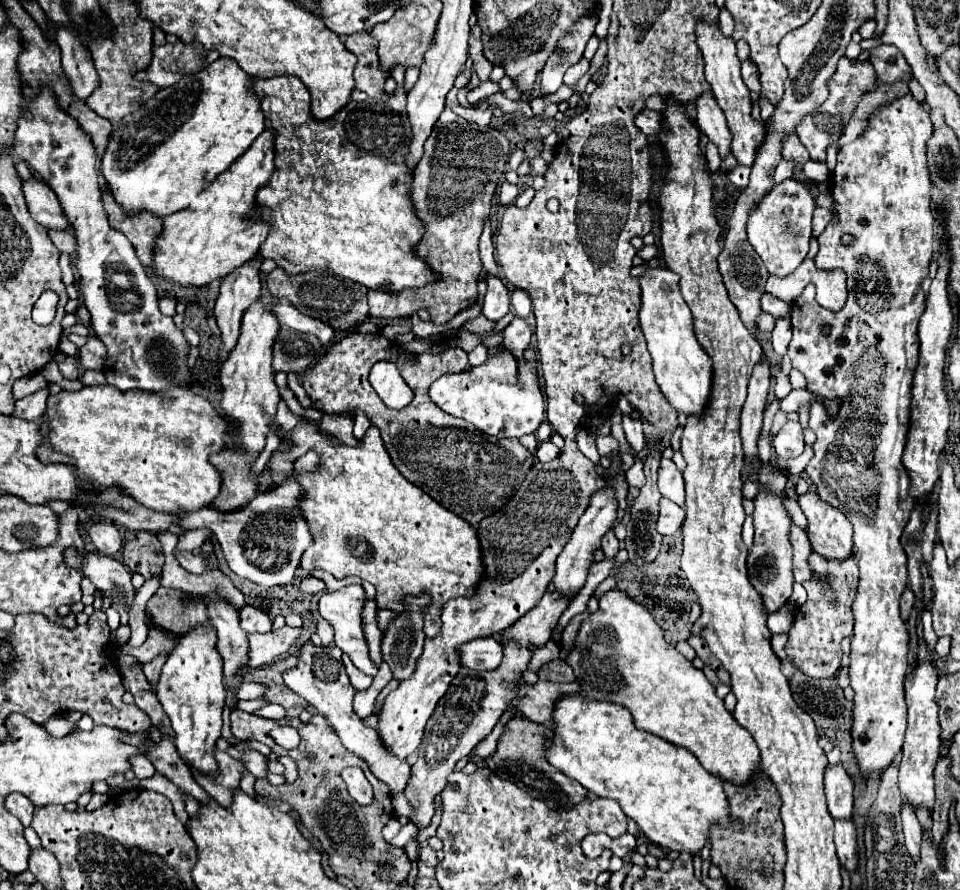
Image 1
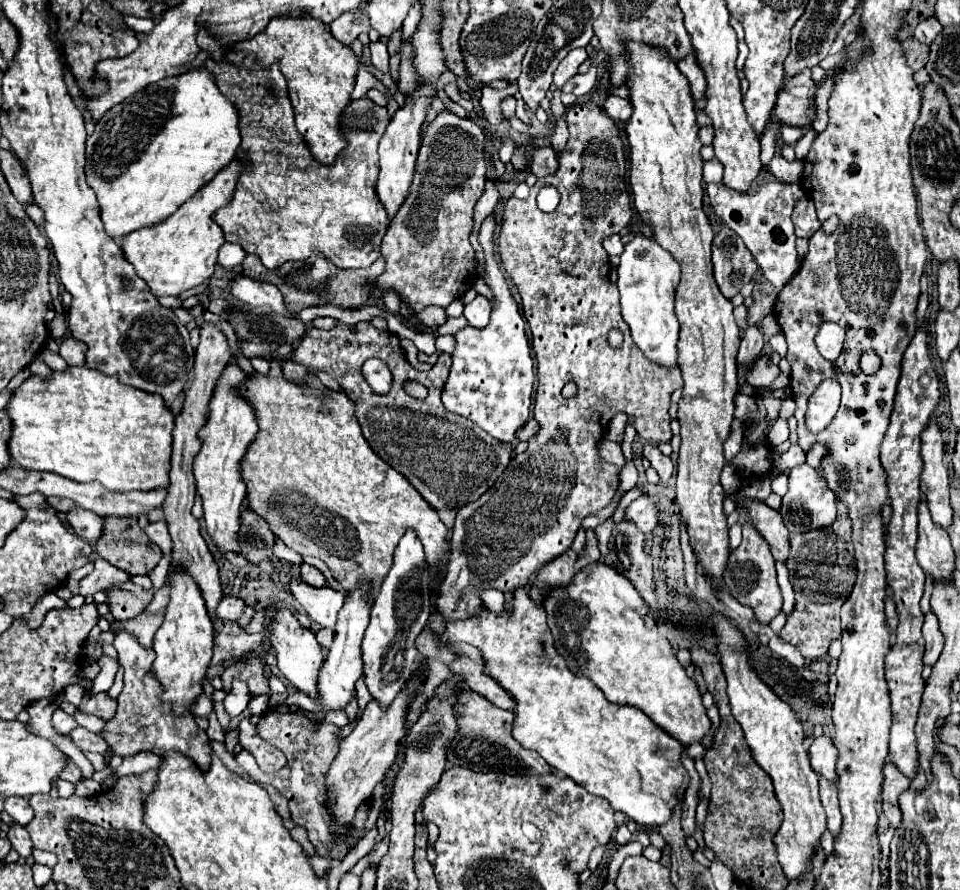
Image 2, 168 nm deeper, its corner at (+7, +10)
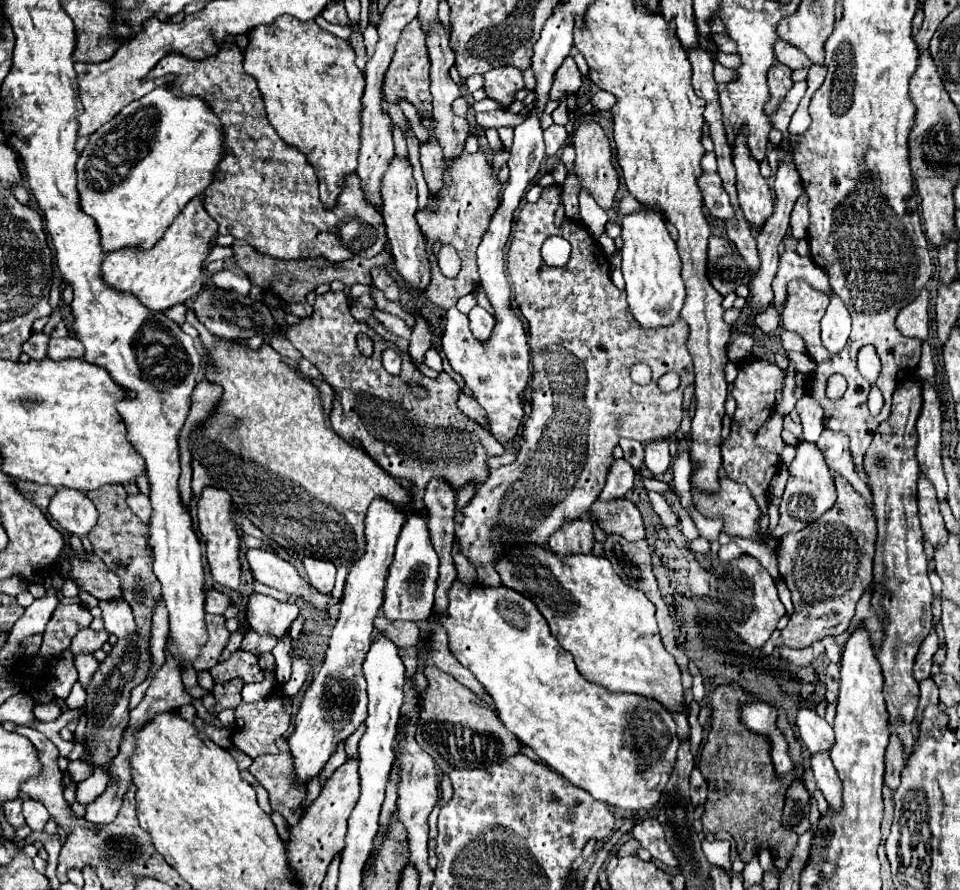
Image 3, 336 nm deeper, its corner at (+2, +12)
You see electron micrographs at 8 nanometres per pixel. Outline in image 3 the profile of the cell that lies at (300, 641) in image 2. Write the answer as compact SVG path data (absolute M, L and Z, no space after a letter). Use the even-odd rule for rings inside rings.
M252 593L246 603L246 621L256 633L272 633L280 639L296 619L296 609L296 603L280 603L274 597Z

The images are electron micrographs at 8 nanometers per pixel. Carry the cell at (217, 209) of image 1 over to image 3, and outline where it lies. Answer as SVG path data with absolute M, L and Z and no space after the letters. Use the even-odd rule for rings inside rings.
M194 197L152 249L120 249L108 253L100 267L102 281L106 281L110 289L132 293L150 311L166 311L178 303L186 303L188 299L194 299L202 289L202 265L208 255L210 239L216 235L216 231L218 225L204 211L202 199Z

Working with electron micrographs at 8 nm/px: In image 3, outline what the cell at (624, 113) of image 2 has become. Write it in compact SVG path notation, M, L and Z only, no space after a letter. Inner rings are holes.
M596 91L596 93L590 97L590 103L592 103L594 107L606 111L606 109L610 109L610 107L616 103L616 97L612 97L612 95L606 93L606 91Z

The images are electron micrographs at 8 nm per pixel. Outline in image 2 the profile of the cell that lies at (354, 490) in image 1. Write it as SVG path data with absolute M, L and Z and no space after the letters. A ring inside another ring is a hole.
M277 359L271 361L271 371L267 375L249 377L241 387L241 393L255 407L259 421L259 433L241 463L249 507L269 521L273 533L281 537L287 547L303 557L311 555L323 559L345 591L353 591L359 587L359 579L367 579L367 583L371 583L371 599L375 599L381 581L391 567L393 549L407 529L415 529L425 547L427 565L433 569L433 581L439 579L439 563L443 563L445 573L447 551L451 547L449 527L439 519L435 509L427 507L427 501L403 475L399 475L399 471L375 455L359 429L355 407L351 407L351 399L345 393L339 397L339 393L315 383L303 391L283 377Z

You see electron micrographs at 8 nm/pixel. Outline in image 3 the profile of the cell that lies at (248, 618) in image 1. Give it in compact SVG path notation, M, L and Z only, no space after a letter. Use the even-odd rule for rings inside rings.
M206 589L206 599L204 599L204 609L206 613L212 613L212 615L222 615L230 605L230 599L216 591L216 589Z

